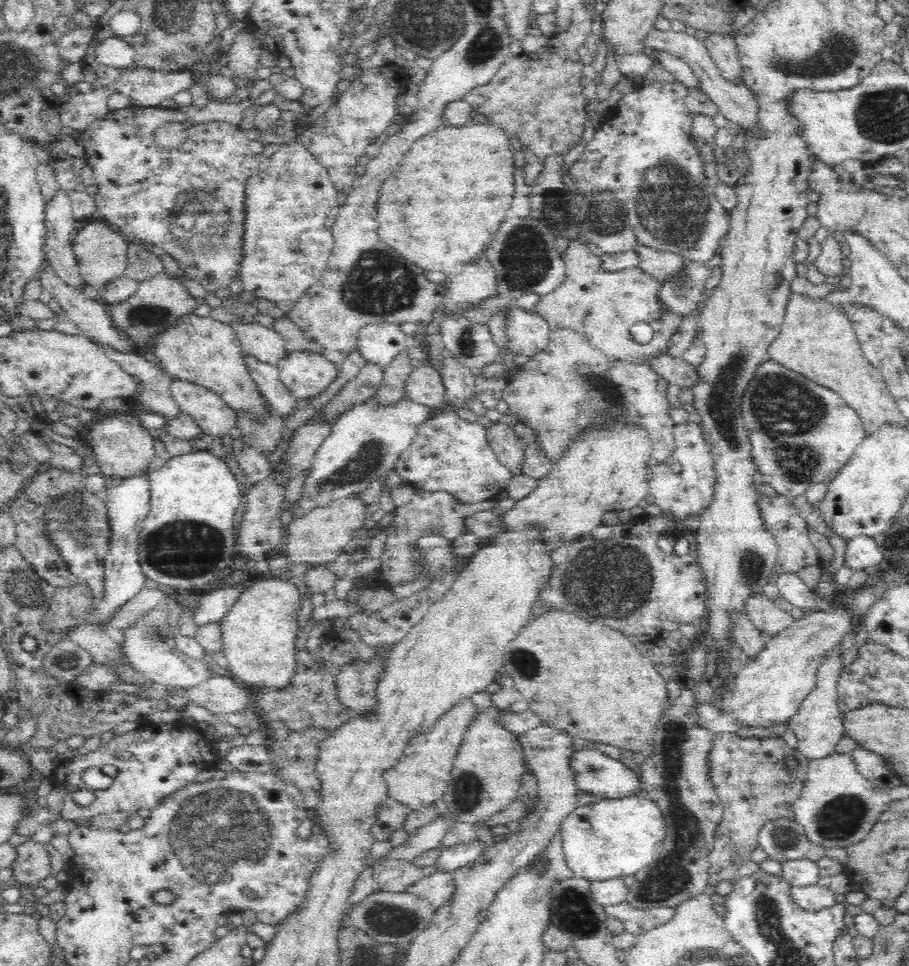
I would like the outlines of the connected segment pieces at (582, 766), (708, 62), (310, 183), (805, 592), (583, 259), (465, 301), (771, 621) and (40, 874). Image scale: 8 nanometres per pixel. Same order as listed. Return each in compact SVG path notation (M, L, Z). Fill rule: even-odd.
M594 748L579 749L572 758L572 768L578 788L599 800L640 797L644 788L640 772Z
M653 27L640 38L640 43L644 47L648 46L657 51L669 52L692 66L692 69L698 75L698 79L700 79L701 90L716 104L719 108L718 112L729 120L730 127L735 127L738 132L744 132L747 136L758 139L758 141L765 141L769 137L767 136L767 130L761 125L759 119L760 107L757 95L744 84L726 81L720 75L716 63L711 59L710 53L704 46L704 42L698 41L694 35L689 35L686 32L675 32L672 29L656 29Z
M300 138L279 145L279 149L269 158L268 168L258 173L255 179L246 180L244 186L246 224L236 287L256 298L270 300L283 314L294 310L298 300L322 277L333 251L332 227L341 207L338 192L328 169L315 159Z
M780 572L772 580L782 595L790 604L807 612L818 606L814 591L800 578L798 573Z
M576 238L570 240L560 257L566 264L563 284L553 292L542 295L532 310L549 324L550 344L545 351L522 366L521 371L507 383L503 400L510 405L514 417L539 432L540 444L554 460L562 456L568 440L576 432L582 432L582 428L596 424L600 420L598 410L604 410L610 418L630 420L645 426L654 443L650 467L664 462L675 449L675 422L669 416L672 407L666 396L668 382L650 369L648 363L636 360L642 356L666 354L668 340L681 328L680 319L671 314L663 316L661 321L652 319L653 313L661 308L657 300L661 282L643 272L637 265L617 272L605 272L601 268L600 257L594 255L582 240ZM638 322L647 322L654 330L653 338L647 345L638 344L630 336L631 328Z
M478 258L469 263L461 273L450 275L446 282L450 283L450 290L443 307L455 313L461 305L472 305L497 294L494 269L487 259Z
M763 591L748 596L742 606L751 616L752 622L764 632L782 632L796 622L790 612L778 609Z
M25 841L16 847L16 860L11 866L12 883L38 887L50 873L50 857L46 844L35 841Z

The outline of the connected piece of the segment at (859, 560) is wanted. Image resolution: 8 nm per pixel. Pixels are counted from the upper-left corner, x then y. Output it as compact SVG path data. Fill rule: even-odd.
M856 536L848 542L845 564L854 570L876 566L883 561L883 553L874 536Z

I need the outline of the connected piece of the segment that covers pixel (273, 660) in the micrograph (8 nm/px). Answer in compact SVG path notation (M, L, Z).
M266 575L255 576L245 582L245 588L238 594L234 606L219 622L223 642L223 653L228 661L228 669L233 678L246 687L259 686L264 690L280 690L284 688L296 669L297 649L294 646L299 631L296 620L300 612L301 593L298 587L289 581Z

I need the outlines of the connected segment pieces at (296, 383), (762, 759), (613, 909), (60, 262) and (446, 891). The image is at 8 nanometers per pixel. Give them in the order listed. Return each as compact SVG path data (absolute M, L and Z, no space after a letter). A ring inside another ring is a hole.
M309 351L288 353L277 368L283 385L296 400L312 399L324 392L339 371L324 355Z
M722 732L712 735L711 744L712 749L707 755L709 780L725 806L709 854L709 884L715 887L722 880L736 883L758 867L750 859L750 854L758 847L758 836L766 822L795 819L790 804L803 792L810 759L797 749L790 748L782 735L744 738L735 732ZM786 758L794 758L798 762L794 772L788 770Z
M626 900L616 904L616 906L604 907L604 910L610 918L620 920L626 931L636 936L646 934L646 932L666 924L666 921L669 921L672 914L674 914L673 908L666 906L652 906L652 908L642 906L642 908L636 908Z
M56 190L45 208L45 258L47 264L56 269L58 277L72 287L84 282L79 276L78 264L73 251L76 234L76 219L71 205L69 191Z
M438 870L422 876L418 883L412 884L407 889L407 892L413 896L424 898L430 903L430 906L439 909L452 899L454 890L452 873Z

